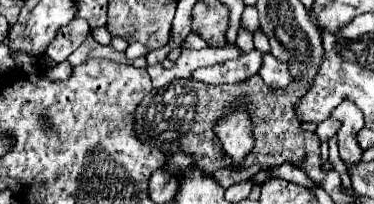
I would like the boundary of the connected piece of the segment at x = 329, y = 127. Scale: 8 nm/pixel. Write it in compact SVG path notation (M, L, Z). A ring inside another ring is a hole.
M326 119L326 121L322 121L320 125L318 125L318 129L316 129L316 135L320 137L320 139L330 139L330 137L334 137L336 133L338 133L338 129L340 129L340 121L336 121L336 119Z

